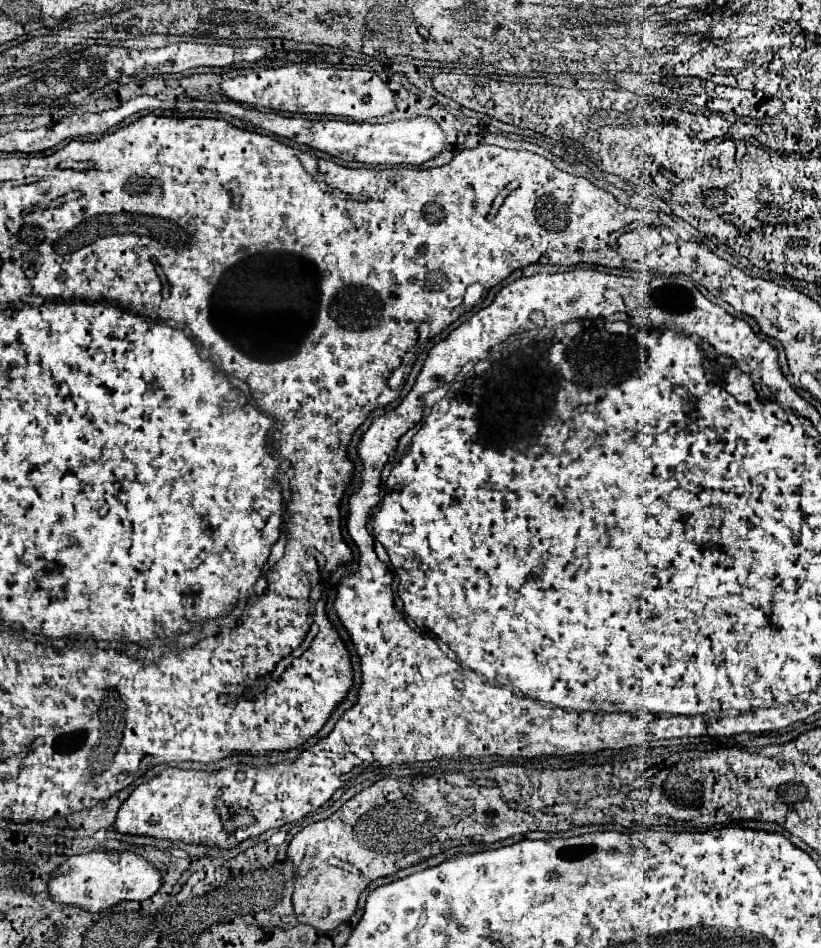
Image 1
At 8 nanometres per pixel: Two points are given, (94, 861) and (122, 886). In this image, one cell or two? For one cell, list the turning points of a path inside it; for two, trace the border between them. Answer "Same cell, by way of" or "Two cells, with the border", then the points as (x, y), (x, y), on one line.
Same cell, by way of (111, 870)

